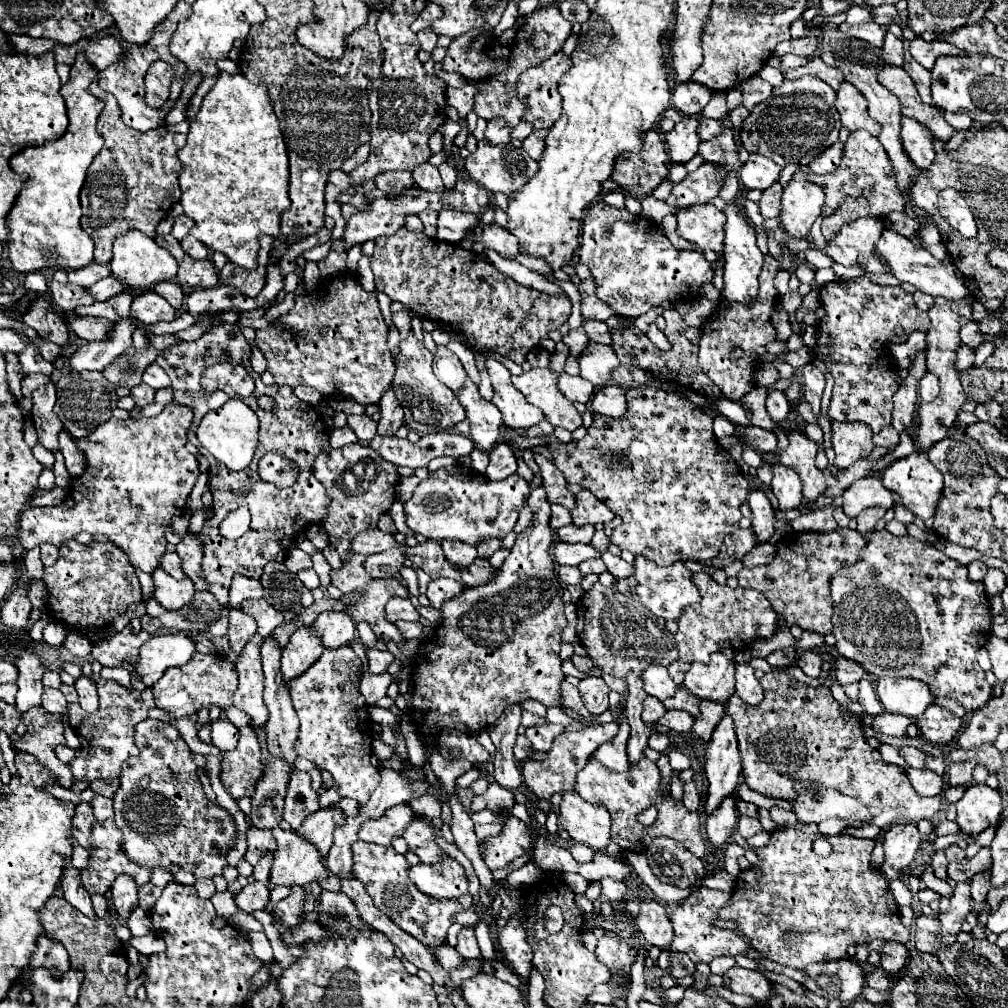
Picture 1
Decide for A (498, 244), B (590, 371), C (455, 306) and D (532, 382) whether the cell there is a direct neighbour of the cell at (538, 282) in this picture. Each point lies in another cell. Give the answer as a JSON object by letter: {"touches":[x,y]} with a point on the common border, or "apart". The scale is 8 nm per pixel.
{"A":{"touches":[496,252]},"B":"apart","C":{"touches":[518,281]},"D":"apart"}

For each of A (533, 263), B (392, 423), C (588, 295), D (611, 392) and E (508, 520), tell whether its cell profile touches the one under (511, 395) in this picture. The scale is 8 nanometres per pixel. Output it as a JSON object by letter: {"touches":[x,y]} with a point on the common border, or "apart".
{"A":"apart","B":"apart","C":"apart","D":"apart","E":"apart"}

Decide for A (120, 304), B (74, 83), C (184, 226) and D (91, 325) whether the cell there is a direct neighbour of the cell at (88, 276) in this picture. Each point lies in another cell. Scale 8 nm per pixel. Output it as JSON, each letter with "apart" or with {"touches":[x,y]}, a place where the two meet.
{"A":"apart","B":{"touches":[80,267]},"C":"apart","D":"apart"}

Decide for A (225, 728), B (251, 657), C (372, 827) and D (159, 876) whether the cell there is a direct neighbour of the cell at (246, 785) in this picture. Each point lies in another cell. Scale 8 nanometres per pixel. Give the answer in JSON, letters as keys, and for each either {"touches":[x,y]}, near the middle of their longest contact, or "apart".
{"A":{"touches":[238,732]},"B":{"touches":[248,717]},"C":"apart","D":"apart"}

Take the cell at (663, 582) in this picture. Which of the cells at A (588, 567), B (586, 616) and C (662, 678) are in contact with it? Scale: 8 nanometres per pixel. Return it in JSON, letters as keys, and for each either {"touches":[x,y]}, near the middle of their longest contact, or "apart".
{"A":"apart","B":{"touches":[640,604]},"C":"apart"}

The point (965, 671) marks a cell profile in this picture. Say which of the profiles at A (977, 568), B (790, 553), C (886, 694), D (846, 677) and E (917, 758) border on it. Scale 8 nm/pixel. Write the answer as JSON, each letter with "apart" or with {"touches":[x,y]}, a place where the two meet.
{"A":{"touches":[969,578]},"B":{"touches":[829,584]},"C":{"touches":[910,677]},"D":{"touches":[857,663]},"E":"apart"}

